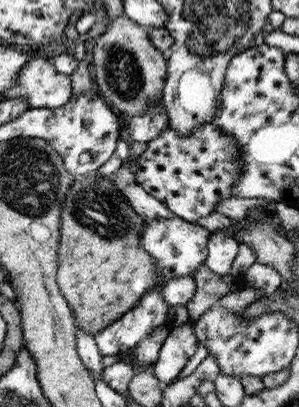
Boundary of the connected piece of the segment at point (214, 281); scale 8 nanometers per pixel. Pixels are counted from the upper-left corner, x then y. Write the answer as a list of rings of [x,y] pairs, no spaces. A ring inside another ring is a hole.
[[[203,263],[194,270],[192,282],[195,288],[194,296],[185,303],[187,318],[194,321],[206,310],[215,307],[218,298],[228,292],[238,291],[235,281],[227,282],[227,279],[212,273]]]

